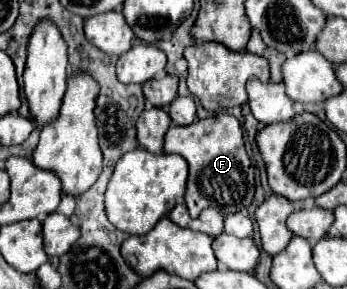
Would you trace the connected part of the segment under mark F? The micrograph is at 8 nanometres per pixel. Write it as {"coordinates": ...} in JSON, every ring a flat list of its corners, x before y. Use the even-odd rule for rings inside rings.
{"coordinates":[[218,113,186,127,172,125,164,139,164,153,182,155,190,165,186,205,192,217,198,217,206,207,224,215,250,207,256,191,254,165,244,147,244,129,234,115]]}

